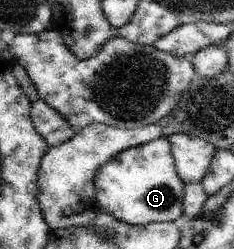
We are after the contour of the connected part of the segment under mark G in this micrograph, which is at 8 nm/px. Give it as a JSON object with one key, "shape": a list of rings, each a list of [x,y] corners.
{"shape":[[[167,133],[150,143],[121,151],[98,169],[94,179],[96,203],[115,220],[133,226],[170,223],[180,219],[185,183],[177,176]]]}

